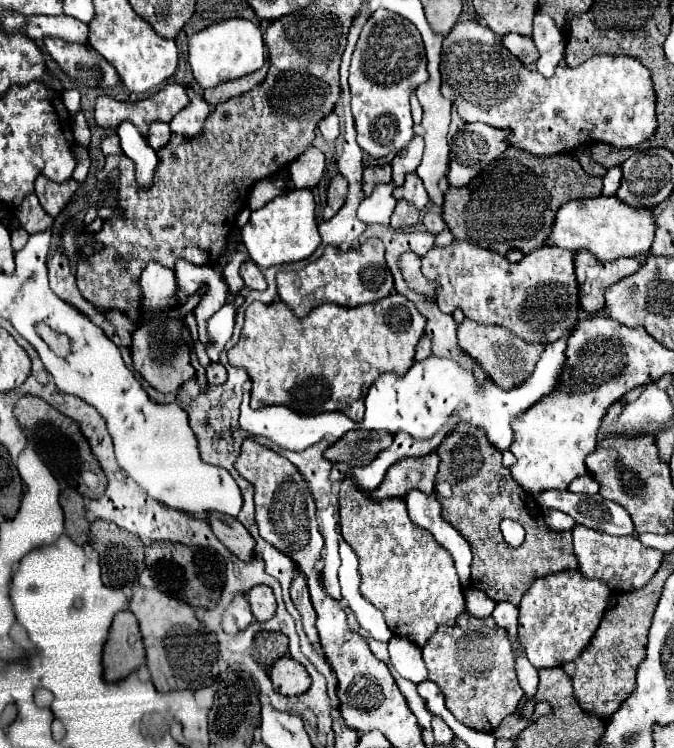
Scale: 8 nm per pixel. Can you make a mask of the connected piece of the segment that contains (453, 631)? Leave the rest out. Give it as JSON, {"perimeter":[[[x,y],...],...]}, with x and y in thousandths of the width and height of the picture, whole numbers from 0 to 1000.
{"perimeter":[[[687,818],[674,837],[657,836],[628,865],[636,908],[657,924],[660,945],[678,964],[705,977],[731,977],[752,956],[767,951],[776,932],[764,905],[761,868],[752,844],[728,825],[708,828]]]}

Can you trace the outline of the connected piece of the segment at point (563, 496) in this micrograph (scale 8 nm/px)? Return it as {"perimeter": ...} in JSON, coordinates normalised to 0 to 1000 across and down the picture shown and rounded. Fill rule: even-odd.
{"perimeter":[[[806,656],[797,664],[806,680],[829,680],[847,689],[859,702],[901,713],[901,715],[936,715],[939,699],[933,686],[892,662],[859,662],[847,656]]]}

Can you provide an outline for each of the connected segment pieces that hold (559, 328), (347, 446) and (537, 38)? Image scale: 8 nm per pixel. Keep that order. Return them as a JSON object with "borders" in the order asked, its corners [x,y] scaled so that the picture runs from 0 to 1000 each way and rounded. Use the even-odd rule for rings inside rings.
{"borders":[[[[672,322],[663,330],[642,330],[628,344],[628,368],[648,376],[654,384],[648,389],[648,410],[657,418],[672,418],[684,413],[693,426],[717,434],[740,434],[761,443],[779,456],[794,456],[803,461],[820,459],[823,453],[847,448],[847,437],[859,429],[859,376],[853,376],[853,341],[850,336],[829,330],[800,330],[782,338],[770,352],[755,352],[746,341],[714,333],[711,328],[693,322]]],[[[518,576],[482,603],[482,614],[494,619],[515,619],[521,624],[542,624],[559,611],[562,603],[574,600],[580,590],[583,582],[571,576]]],[[[806,17],[794,20],[788,49],[794,63],[800,66],[800,82],[794,84],[794,90],[806,103],[818,103],[826,84],[838,74],[838,49],[823,36],[820,25]]]]}

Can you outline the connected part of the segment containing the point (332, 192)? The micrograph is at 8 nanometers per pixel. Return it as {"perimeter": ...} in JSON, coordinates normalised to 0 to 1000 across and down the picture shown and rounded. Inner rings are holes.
{"perimeter":[[[497,234],[485,253],[485,274],[479,279],[482,295],[503,282],[503,277],[512,271],[512,263],[515,263],[515,239],[509,239],[509,234]]]}

